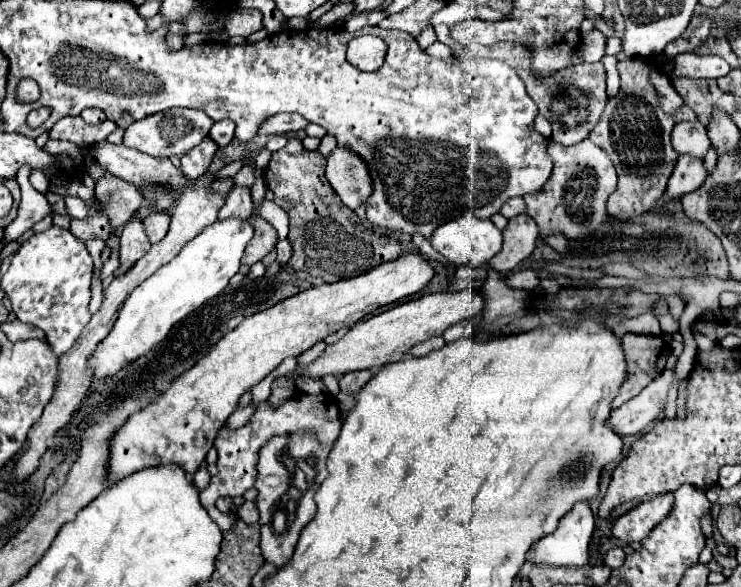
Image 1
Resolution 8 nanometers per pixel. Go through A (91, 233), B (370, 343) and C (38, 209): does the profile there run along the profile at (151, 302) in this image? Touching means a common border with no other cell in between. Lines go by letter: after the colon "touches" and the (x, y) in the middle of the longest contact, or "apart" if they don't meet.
A: apart
B: apart
C: apart

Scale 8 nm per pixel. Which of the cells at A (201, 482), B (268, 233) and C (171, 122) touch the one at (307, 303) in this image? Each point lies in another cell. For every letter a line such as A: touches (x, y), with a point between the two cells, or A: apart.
A: touches (198, 468)
B: apart
C: apart

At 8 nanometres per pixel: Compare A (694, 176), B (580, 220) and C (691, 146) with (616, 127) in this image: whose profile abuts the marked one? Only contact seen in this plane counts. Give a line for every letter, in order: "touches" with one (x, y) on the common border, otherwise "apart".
A: touches (669, 177)
B: touches (614, 167)
C: touches (671, 133)

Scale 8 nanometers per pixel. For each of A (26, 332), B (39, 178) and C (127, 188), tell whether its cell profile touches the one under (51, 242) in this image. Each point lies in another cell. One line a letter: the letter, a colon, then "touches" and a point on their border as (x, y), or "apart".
A: touches (32, 325)
B: apart
C: apart

